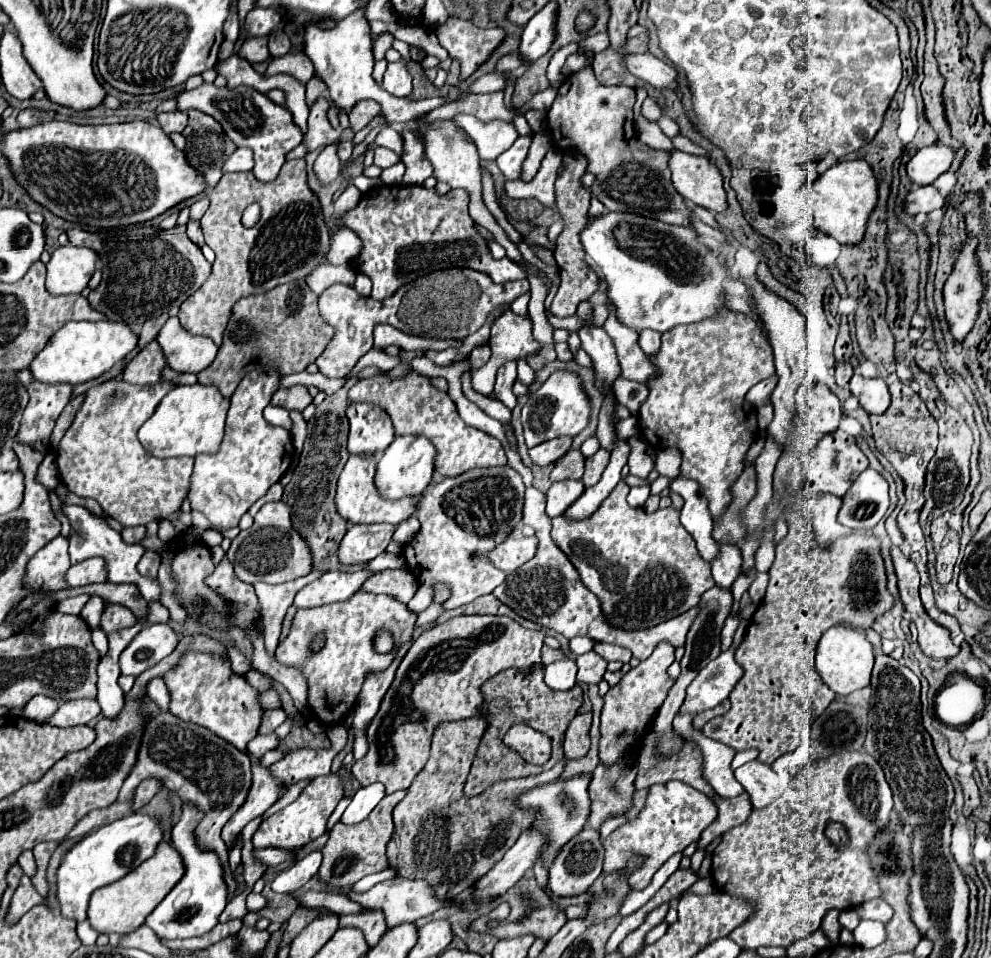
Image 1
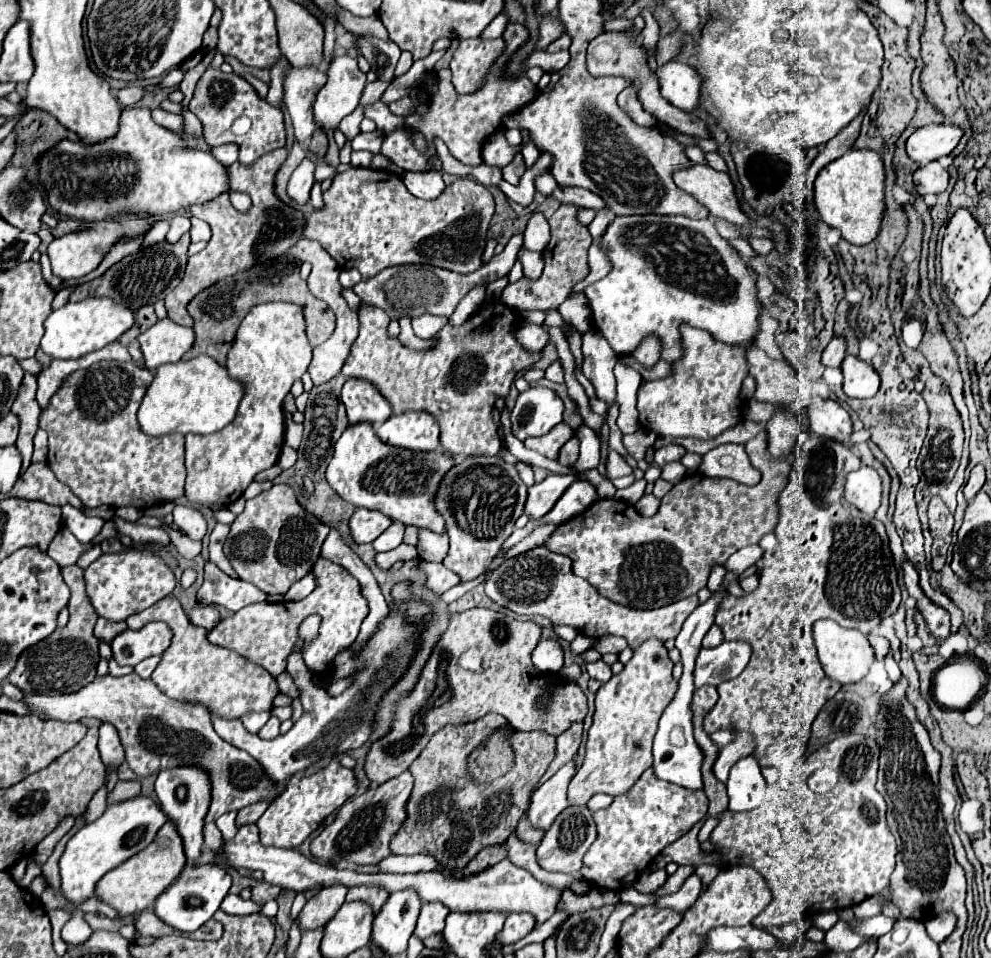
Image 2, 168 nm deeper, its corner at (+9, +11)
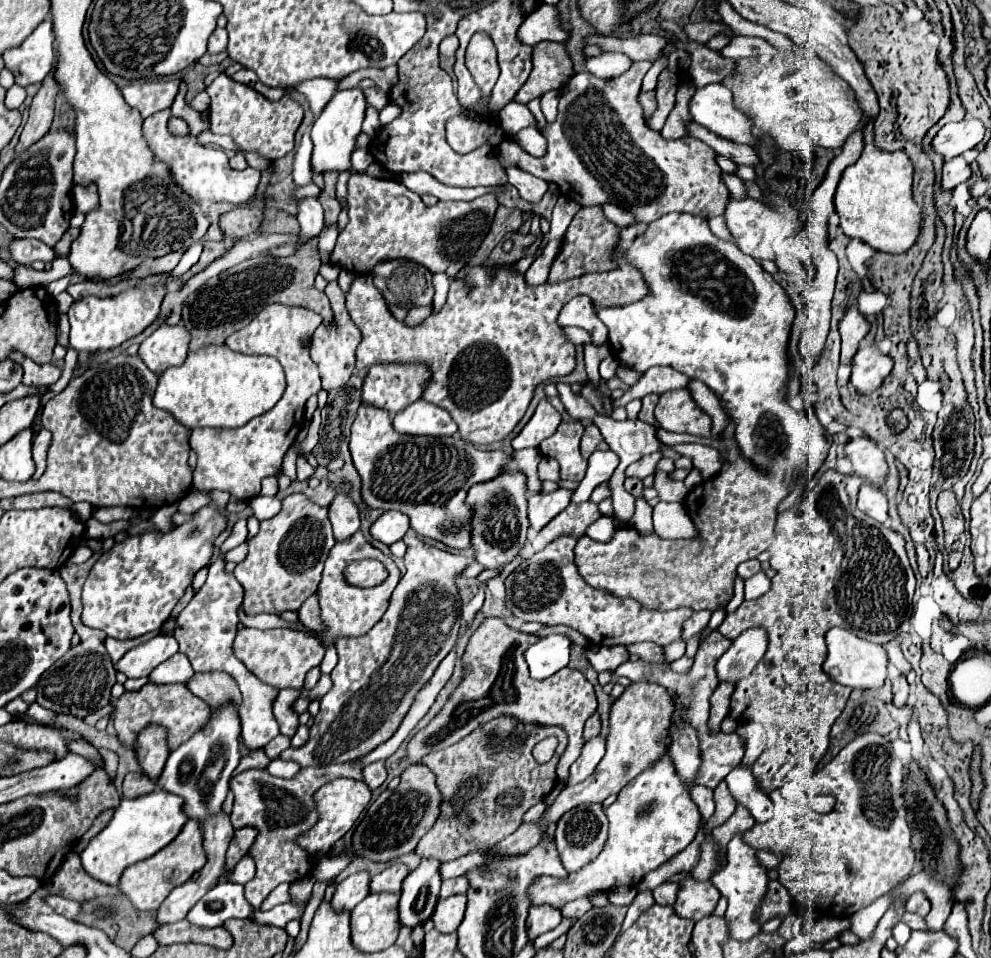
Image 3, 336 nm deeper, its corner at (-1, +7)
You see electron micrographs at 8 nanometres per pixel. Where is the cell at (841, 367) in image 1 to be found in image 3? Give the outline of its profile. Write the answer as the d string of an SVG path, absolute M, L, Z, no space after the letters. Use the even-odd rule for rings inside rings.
M857 303L849 305L843 319L839 321L839 335L841 335L841 363L849 365L853 355L857 353L859 341L869 333L867 319L859 313Z

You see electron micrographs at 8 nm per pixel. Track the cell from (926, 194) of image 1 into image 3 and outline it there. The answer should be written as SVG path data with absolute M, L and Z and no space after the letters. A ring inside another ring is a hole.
M963 155L945 161L943 165L943 189L955 189L959 183L965 183L971 177L971 167Z

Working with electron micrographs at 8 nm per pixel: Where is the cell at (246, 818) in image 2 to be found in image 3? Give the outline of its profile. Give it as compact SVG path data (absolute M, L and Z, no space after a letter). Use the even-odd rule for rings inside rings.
M243 827L243 829L235 831L235 837L231 839L229 849L227 849L227 867L229 867L229 871L245 855L245 851L249 851L249 847L255 841L255 837L257 837L257 831L251 829L251 827Z

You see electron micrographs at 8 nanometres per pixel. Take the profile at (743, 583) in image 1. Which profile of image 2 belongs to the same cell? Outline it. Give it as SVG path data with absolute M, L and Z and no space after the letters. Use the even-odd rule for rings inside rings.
M727 641L713 649L701 649L695 663L695 689L719 685L737 677L749 663L751 647L745 641Z

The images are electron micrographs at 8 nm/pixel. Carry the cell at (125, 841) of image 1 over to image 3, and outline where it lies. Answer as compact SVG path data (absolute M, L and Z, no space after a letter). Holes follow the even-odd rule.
M163 789L135 799L121 799L121 805L115 809L109 825L99 835L95 835L87 849L81 853L83 867L97 881L117 885L129 865L143 861L169 845L179 835L187 819L189 817L183 813L183 799Z

